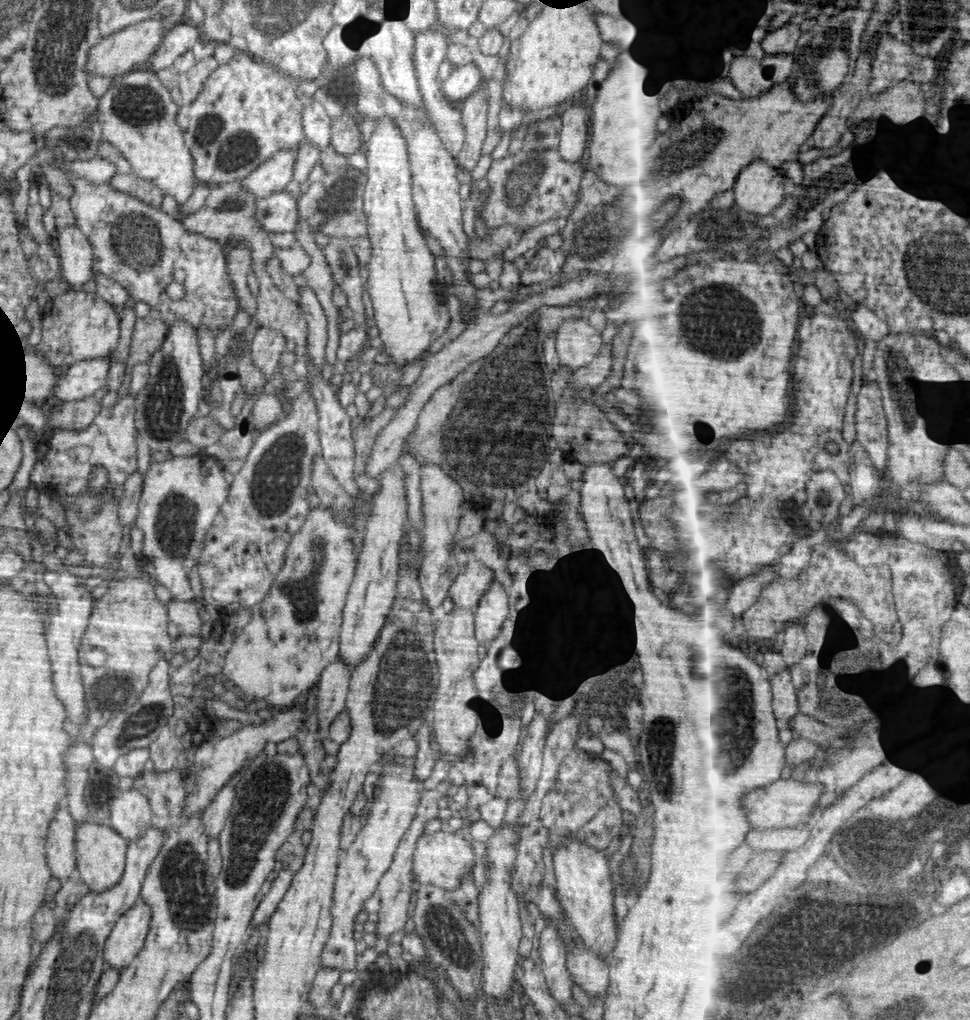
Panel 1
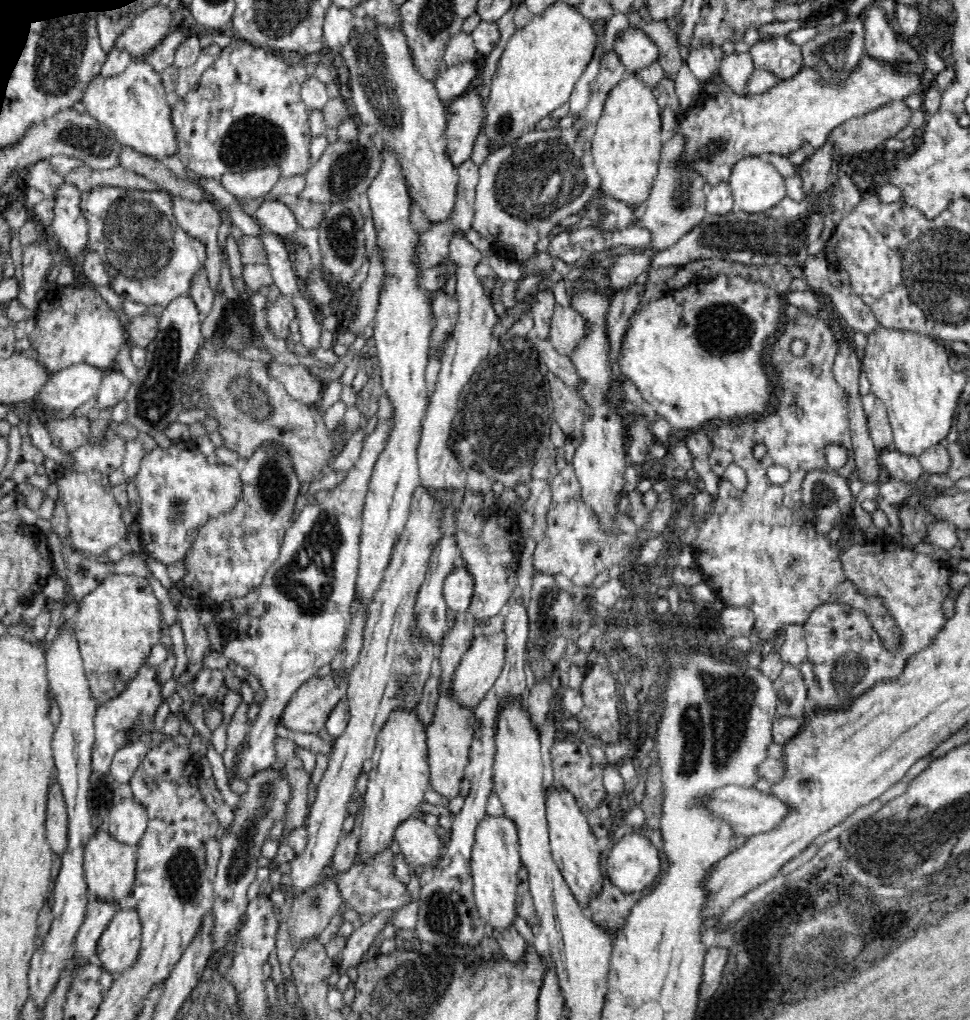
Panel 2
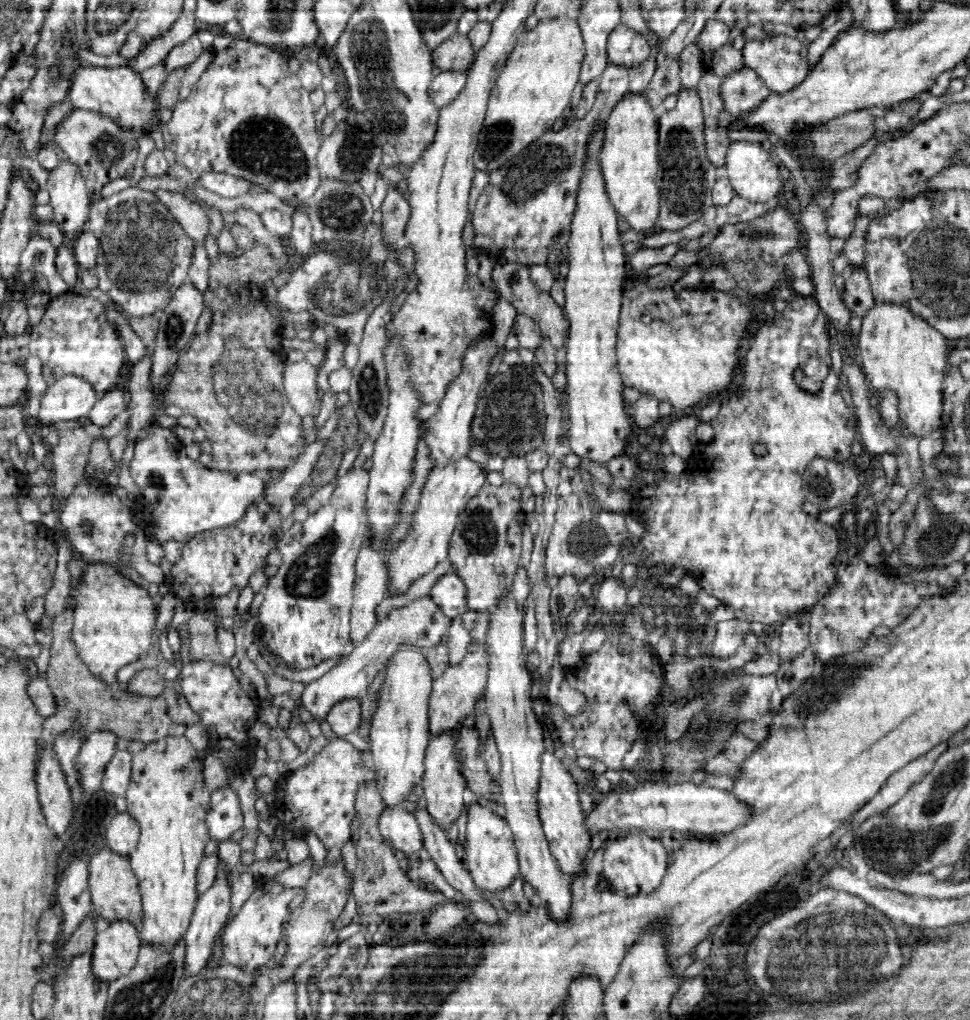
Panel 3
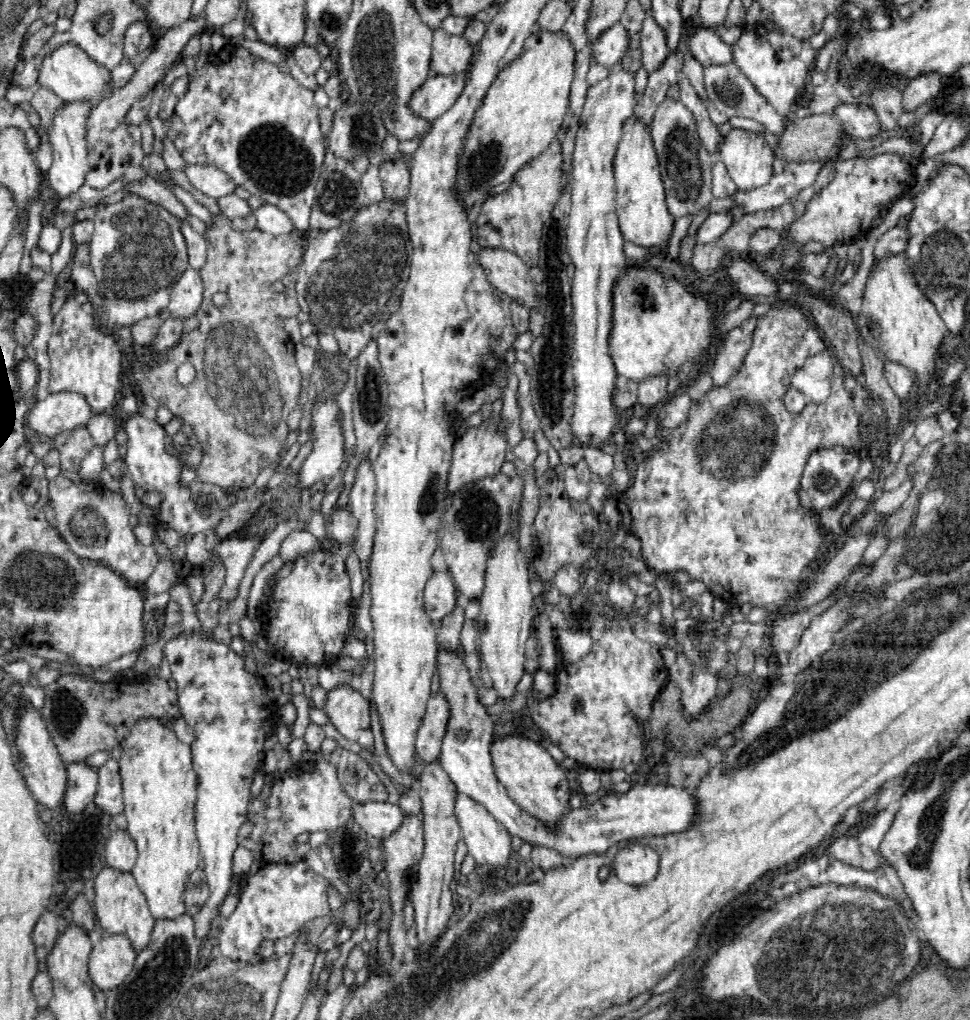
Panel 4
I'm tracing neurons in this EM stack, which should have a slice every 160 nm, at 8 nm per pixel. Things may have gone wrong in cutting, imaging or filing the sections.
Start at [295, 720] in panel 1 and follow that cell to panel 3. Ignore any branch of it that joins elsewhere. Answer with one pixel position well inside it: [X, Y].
[421, 625]

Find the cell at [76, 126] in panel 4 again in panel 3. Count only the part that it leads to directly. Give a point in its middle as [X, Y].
[70, 196]

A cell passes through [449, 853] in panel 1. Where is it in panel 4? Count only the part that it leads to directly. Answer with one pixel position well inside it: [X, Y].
[382, 820]

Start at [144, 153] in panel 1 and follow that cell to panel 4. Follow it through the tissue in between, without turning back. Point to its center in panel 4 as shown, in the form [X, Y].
[68, 71]

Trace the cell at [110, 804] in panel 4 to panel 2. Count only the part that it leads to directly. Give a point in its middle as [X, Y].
[128, 759]

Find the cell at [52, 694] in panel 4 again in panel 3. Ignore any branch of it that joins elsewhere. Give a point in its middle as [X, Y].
[84, 704]

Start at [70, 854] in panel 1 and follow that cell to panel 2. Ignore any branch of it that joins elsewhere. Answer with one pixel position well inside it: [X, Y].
[57, 818]

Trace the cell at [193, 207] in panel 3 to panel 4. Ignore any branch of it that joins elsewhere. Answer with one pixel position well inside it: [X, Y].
[155, 192]

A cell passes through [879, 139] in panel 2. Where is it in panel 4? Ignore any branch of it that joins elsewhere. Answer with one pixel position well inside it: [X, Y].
[817, 137]

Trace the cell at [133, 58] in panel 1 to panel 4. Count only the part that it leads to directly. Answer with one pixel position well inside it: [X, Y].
[171, 3]

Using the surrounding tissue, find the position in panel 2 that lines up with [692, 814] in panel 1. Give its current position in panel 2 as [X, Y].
[690, 807]

